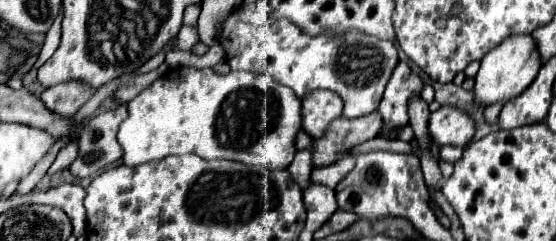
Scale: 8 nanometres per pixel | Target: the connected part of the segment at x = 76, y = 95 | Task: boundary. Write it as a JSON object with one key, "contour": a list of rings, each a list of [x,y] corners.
{"contour":[[[70,81],[68,85],[54,85],[48,87],[42,93],[42,103],[46,109],[60,117],[74,115],[90,97],[94,95],[94,89],[88,89],[88,85],[80,85],[80,81]]]}

